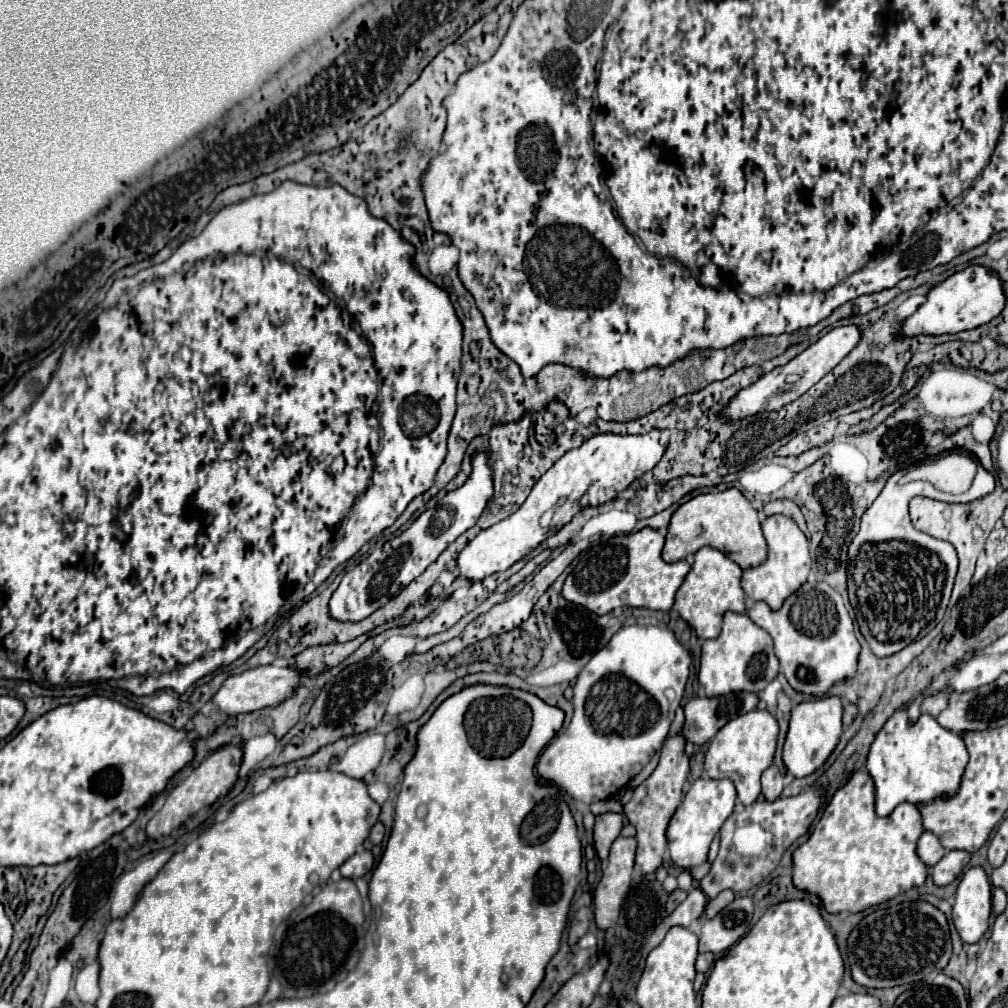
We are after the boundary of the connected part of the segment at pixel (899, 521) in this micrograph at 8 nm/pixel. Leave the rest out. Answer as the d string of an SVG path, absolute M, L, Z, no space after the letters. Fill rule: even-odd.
M979 466L973 486L959 496L945 494L929 482L907 482L899 484L897 476L891 476L873 502L871 508L861 518L861 530L849 546L849 598L855 610L855 618L861 634L869 642L877 658L897 654L905 646L921 640L943 620L953 580L957 574L957 552L949 542L927 536L909 520L909 500L915 496L929 496L941 502L975 502L995 488L995 478Z

